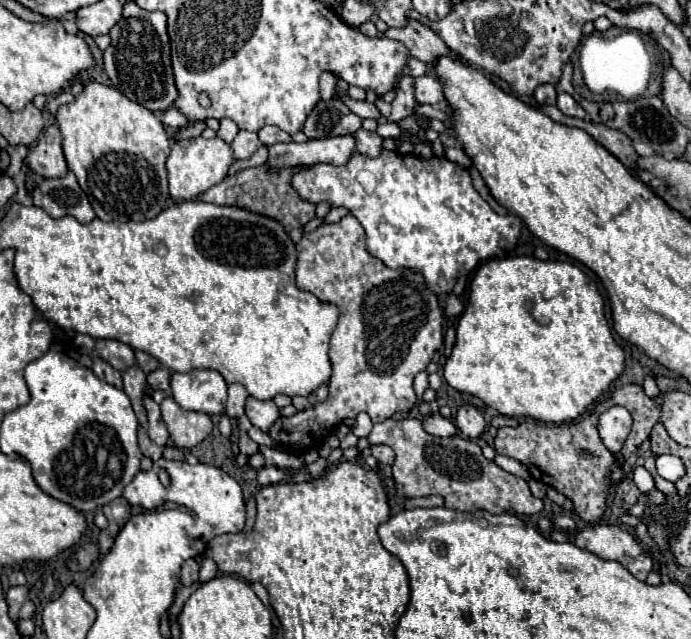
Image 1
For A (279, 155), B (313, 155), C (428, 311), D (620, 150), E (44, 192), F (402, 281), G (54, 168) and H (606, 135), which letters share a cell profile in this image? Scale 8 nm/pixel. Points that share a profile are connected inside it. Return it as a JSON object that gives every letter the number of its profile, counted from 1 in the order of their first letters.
{"A":1,"B":1,"C":2,"D":3,"E":4,"F":2,"G":5,"H":3}

